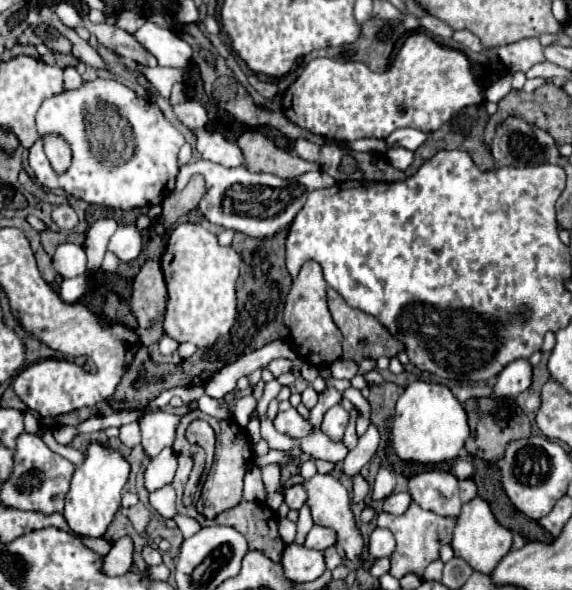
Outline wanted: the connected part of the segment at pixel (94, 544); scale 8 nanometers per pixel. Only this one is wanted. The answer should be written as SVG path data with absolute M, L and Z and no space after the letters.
M84 538L84 540L86 540L86 546L90 550L96 550L100 556L106 556L110 550L110 542L104 538Z

